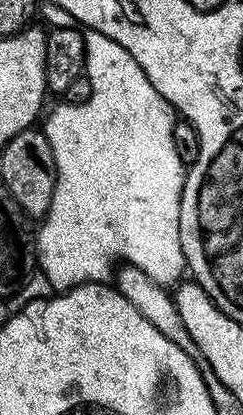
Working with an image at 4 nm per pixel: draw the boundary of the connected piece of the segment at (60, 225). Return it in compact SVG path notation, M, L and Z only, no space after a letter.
M86 30L84 36L84 74L87 79L89 75L93 92L86 103L65 103L43 119L49 152L53 155L52 170L57 171L57 175L53 200L40 220L41 232L38 230L35 235L36 266L57 293L85 283L112 280L120 263L141 269L159 284L176 284L187 271L183 245L179 241L181 190L187 167L179 153L175 153L175 112L123 45L111 41L111 37L103 37L98 31Z

